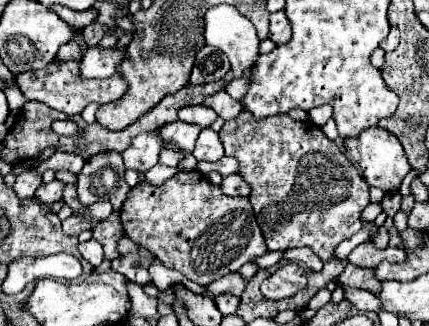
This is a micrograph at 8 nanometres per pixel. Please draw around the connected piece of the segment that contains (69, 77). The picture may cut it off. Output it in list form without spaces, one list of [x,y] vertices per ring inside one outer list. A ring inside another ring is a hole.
[[[71,61],[71,63],[65,63],[61,67],[55,67],[55,63],[49,63],[45,69],[39,69],[39,71],[27,71],[27,73],[21,73],[17,75],[17,85],[19,89],[23,91],[25,99],[35,99],[35,101],[41,101],[57,111],[63,111],[67,115],[75,115],[75,113],[81,113],[89,103],[109,103],[109,101],[117,101],[125,89],[127,89],[127,83],[123,81],[121,75],[115,75],[115,77],[107,77],[107,79],[81,79],[79,77],[79,63],[77,61]]]

